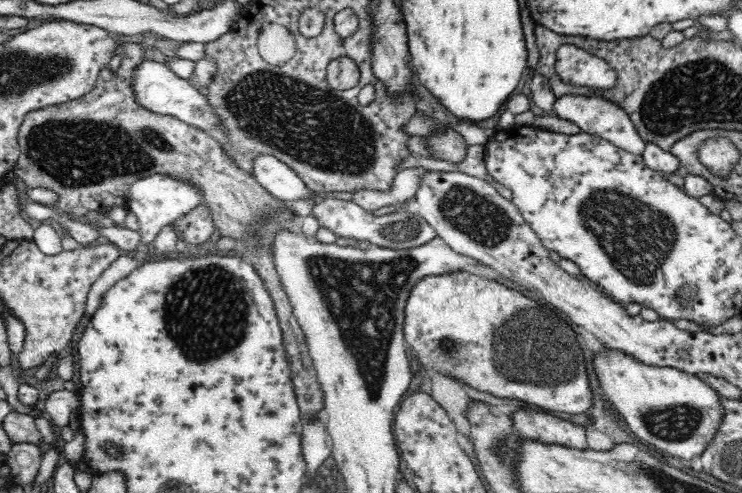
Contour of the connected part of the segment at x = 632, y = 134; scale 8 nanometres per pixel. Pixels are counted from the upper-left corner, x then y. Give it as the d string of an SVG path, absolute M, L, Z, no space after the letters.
M565 94L554 99L552 103L554 116L568 120L579 126L582 132L595 134L609 140L616 146L630 151L632 154L643 156L646 143L635 129L635 125L622 108L602 97L587 97L584 95Z

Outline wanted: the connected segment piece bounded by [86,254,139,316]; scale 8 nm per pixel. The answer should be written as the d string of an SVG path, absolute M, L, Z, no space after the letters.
M120 254L114 262L110 263L102 271L100 278L92 284L88 294L88 302L86 302L86 316L90 316L98 308L102 296L106 294L106 290L110 290L110 288L117 285L122 278L126 278L138 265L139 262L135 257L132 258L132 256L124 254Z

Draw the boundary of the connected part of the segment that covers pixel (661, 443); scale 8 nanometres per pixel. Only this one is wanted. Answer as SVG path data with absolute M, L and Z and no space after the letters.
M607 351L606 358L607 361L604 359L603 353L595 359L598 383L601 382L600 387L606 395L606 399L608 399L608 402L612 402L616 410L624 416L624 420L626 420L626 424L628 424L628 428L632 430L634 436L670 458L682 459L684 463L692 460L694 456L701 456L718 432L718 428L724 420L724 414L726 414L718 391L704 379L669 366L664 366L664 368L646 366L637 360L622 355L622 353L618 353L618 351Z

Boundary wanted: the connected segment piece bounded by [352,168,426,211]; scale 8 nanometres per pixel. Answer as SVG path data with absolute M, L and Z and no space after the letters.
M406 169L394 175L387 189L360 189L352 201L367 211L378 208L398 208L404 210L408 200L415 198L418 186L417 176L426 169Z

